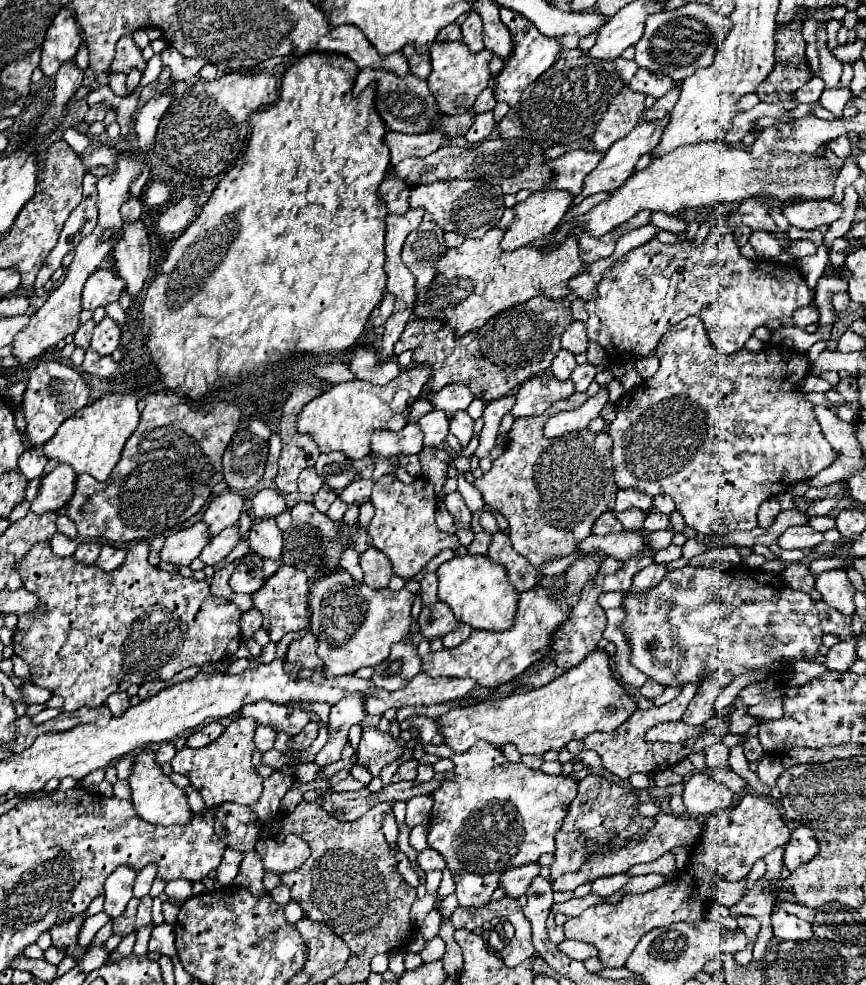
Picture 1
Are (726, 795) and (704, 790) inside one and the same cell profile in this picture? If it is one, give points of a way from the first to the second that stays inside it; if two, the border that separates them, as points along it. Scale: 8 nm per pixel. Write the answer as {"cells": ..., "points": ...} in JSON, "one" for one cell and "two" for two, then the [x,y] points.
{"cells":"one","points":[[715,794]]}

